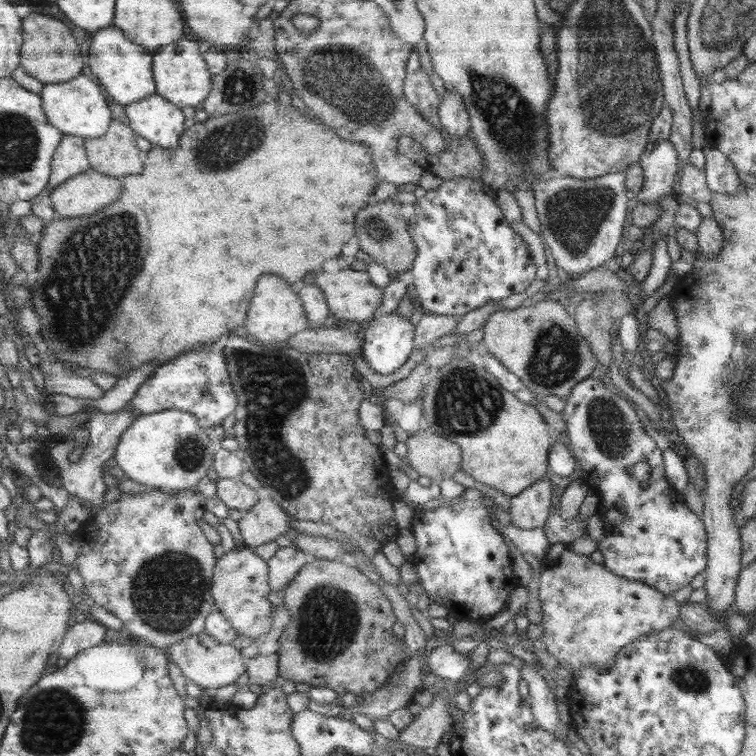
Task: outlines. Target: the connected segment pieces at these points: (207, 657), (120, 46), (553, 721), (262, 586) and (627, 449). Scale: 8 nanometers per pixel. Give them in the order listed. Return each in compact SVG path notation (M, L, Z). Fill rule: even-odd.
M194 635L189 639L176 643L167 651L170 660L177 664L182 670L182 675L185 675L188 681L193 680L200 687L208 690L234 684L249 669L247 666L248 659L244 657L244 654L240 654L240 649L232 644L221 643L212 636Z
M120 28L100 30L90 48L89 62L98 81L103 82L113 99L126 108L134 102L144 101L157 94L155 79L155 51L128 39Z
M526 662L519 668L529 688L528 700L534 712L535 723L550 734L558 735L558 724L561 722L556 707L555 694L547 682L547 675L538 667Z
M253 547L231 550L219 558L212 591L215 592L219 610L228 616L239 634L248 636L253 643L266 638L274 630L274 604L270 600L273 591L270 563L256 554Z
M593 374L588 378L582 380L571 389L570 394L566 398L566 407L564 408L563 420L566 424L566 432L568 433L568 438L570 439L570 450L569 452L574 456L575 460L582 467L582 469L588 470L588 487L593 486L600 493L600 506L601 513L604 519L604 529L601 535L604 536L600 541L597 542L598 549L604 556L604 566L608 568L613 574L619 575L620 577L631 579L632 581L642 582L647 586L652 586L652 588L663 592L665 595L674 595L678 589L687 587L690 585L692 580L698 576L707 565L707 534L704 523L701 517L696 515L694 512L690 511L685 501L676 492L676 489L672 487L668 480L666 479L665 467L663 462L663 452L658 449L654 439L650 438L644 429L646 420L640 411L628 401L619 392L612 390L609 383L600 376L600 374ZM638 462L646 462L648 466L652 469L650 472L650 478L645 482L638 482L633 477L632 468Z

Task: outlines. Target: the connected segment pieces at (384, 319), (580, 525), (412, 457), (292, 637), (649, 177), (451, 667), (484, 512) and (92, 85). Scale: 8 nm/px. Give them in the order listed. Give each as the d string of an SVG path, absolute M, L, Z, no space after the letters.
M398 312L382 314L371 322L371 326L363 331L364 338L364 358L371 368L380 374L392 374L400 370L410 358L412 352L416 350L416 330L418 327L410 318L400 316Z
M560 506L554 508L554 512L550 514L550 518L543 526L544 534L546 534L549 544L564 543L571 546L576 538L587 533L587 522L582 520L579 513L569 520L565 520L559 512L559 508Z
M423 428L410 435L406 443L409 447L407 461L421 476L441 483L463 470L463 448L440 435L438 429Z
M312 559L283 593L284 604L292 615L281 638L280 672L282 680L309 682L313 687L328 687L341 695L348 692L365 696L384 688L410 654L394 633L399 617L383 588L362 574L351 560Z
M668 139L649 141L639 160L644 169L644 184L637 193L638 202L658 203L671 194L678 162L676 149Z
M452 644L433 645L433 651L428 657L428 672L436 674L440 678L450 678L460 681L468 674L471 659L464 654L460 654Z
M467 488L464 495L449 500L444 507L417 513L414 518L412 528L420 544L420 555L415 563L420 575L418 582L432 602L448 608L458 620L470 618L479 621L484 620L484 616L494 616L496 612L502 611L508 602L508 596L520 584L513 572L514 562L510 558L506 542L494 532L494 519L491 515L495 512L496 504L492 499L477 489Z
M80 75L68 82L49 83L42 96L52 124L63 130L66 136L102 138L108 134L115 121L112 118L112 108L108 104L108 98L90 76Z

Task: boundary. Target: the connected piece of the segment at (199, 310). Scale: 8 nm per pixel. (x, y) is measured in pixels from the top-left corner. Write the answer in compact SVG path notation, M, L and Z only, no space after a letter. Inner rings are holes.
M264 104L259 108L240 114L224 114L224 116L210 116L206 122L197 122L193 127L187 128L180 145L176 148L153 147L145 154L146 169L142 174L123 177L124 198L110 206L100 214L83 217L60 217L54 219L50 225L45 226L43 236L38 244L42 266L34 272L31 282L32 301L35 307L37 321L42 322L42 334L45 340L52 342L53 356L70 370L90 368L94 372L112 374L117 379L127 376L132 370L139 369L144 364L162 366L170 362L170 358L178 358L180 354L192 352L194 348L212 346L224 334L234 332L240 326L248 324L249 312L258 288L258 282L264 274L280 274L293 286L300 286L304 276L310 272L322 272L328 260L338 258L346 244L357 236L356 220L359 211L375 202L374 188L382 182L376 172L375 155L372 146L364 142L348 142L340 138L332 128L320 126L310 122L304 114L300 114L294 106L284 104ZM168 310L168 318L160 320L152 314Z

